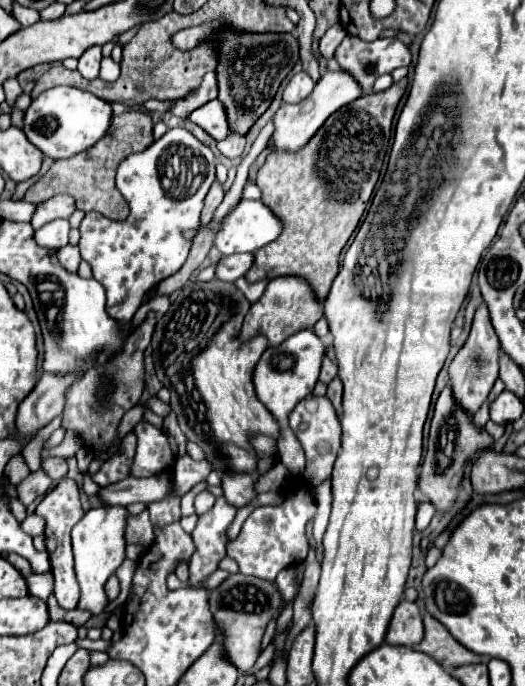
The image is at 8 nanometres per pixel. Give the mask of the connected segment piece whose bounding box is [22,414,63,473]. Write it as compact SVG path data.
M61 414L53 419L46 427L40 430L35 438L23 449L22 454L31 473L40 469L41 450L51 434L61 427L62 417L63 415Z

